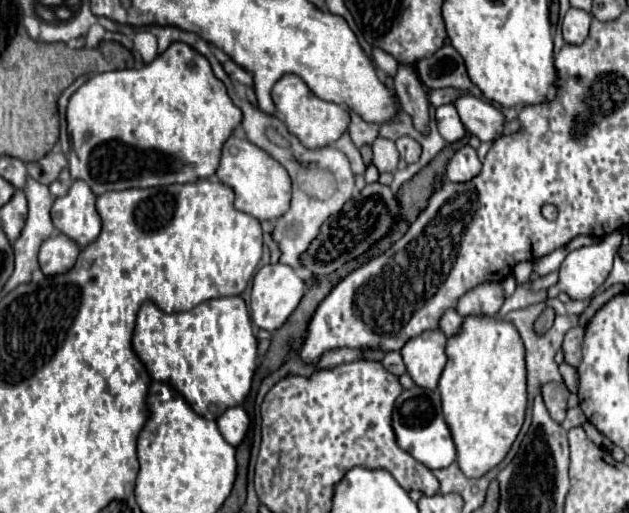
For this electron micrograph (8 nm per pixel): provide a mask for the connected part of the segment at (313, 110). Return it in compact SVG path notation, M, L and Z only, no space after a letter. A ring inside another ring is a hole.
M283 75L273 85L271 97L277 107L277 115L287 123L289 131L295 133L303 141L303 145L307 145L309 149L319 149L319 147L335 143L343 135L343 131L349 127L349 113L337 103L319 99L297 75Z

